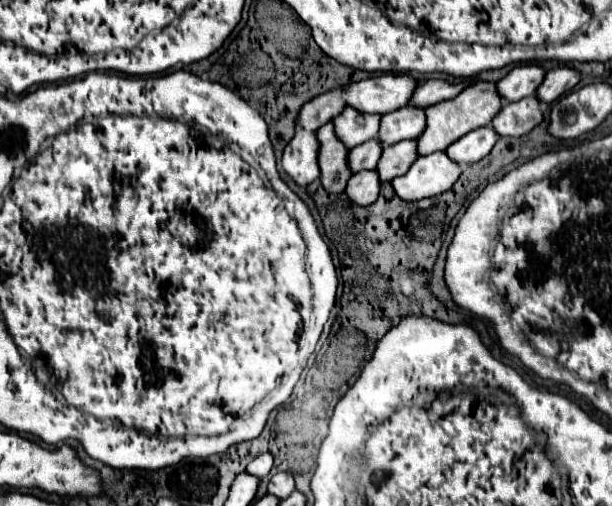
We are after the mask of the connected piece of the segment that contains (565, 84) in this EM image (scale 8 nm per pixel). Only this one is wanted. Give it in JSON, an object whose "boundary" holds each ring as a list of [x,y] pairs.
{"boundary":[[[554,68],[554,70],[548,70],[546,72],[546,78],[544,82],[540,84],[540,88],[536,90],[536,96],[550,104],[554,100],[558,100],[562,94],[570,92],[576,84],[580,82],[580,72],[574,70],[574,68]]]}

